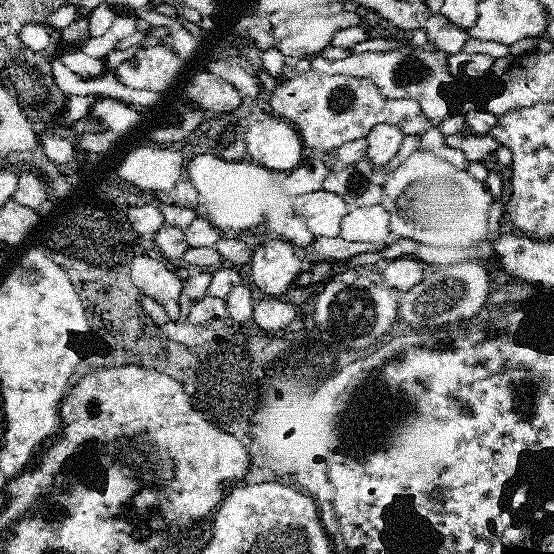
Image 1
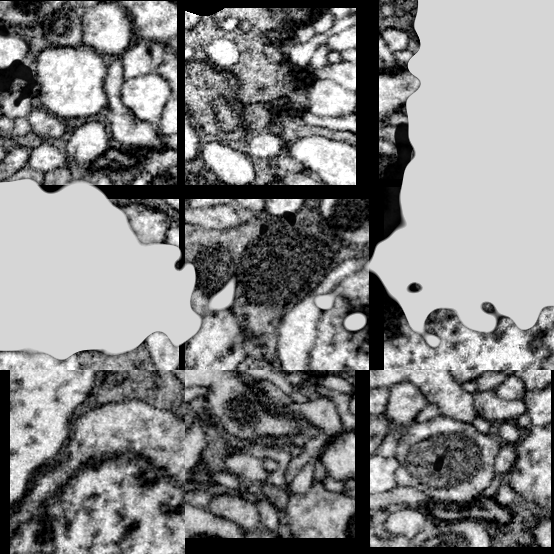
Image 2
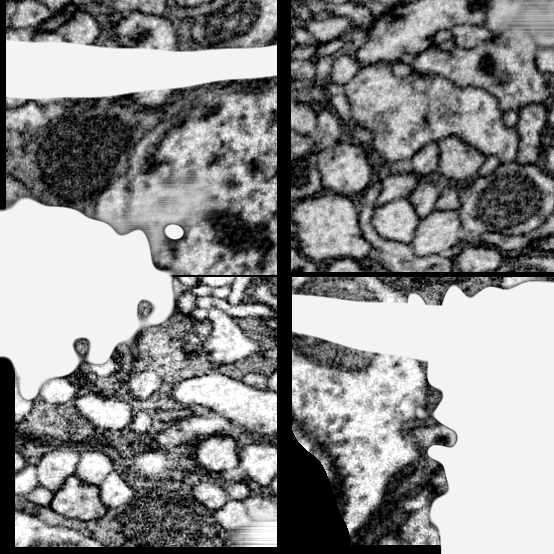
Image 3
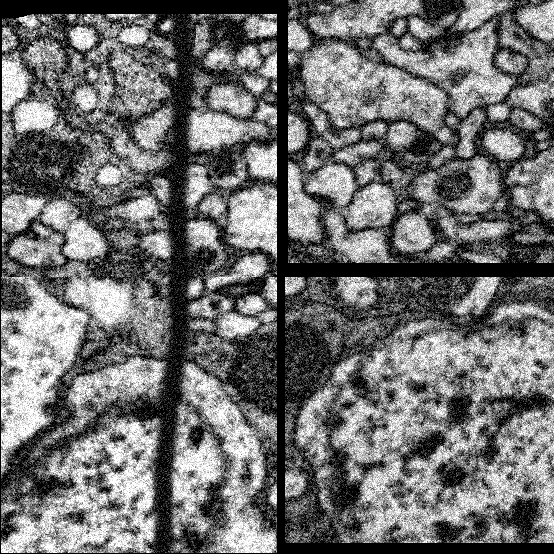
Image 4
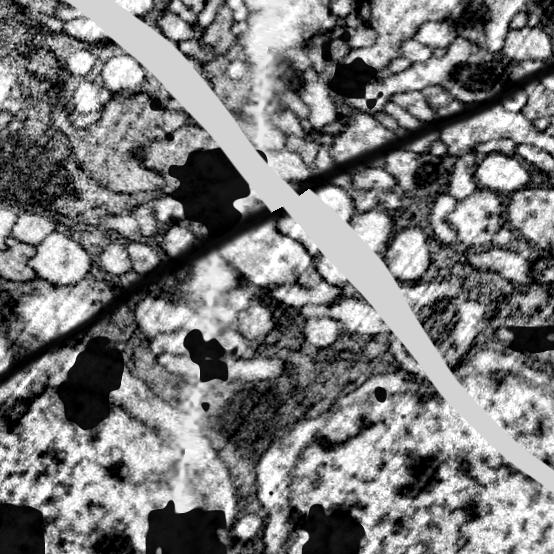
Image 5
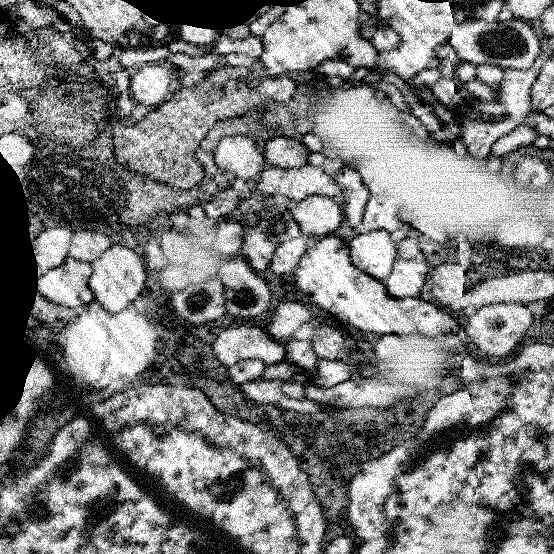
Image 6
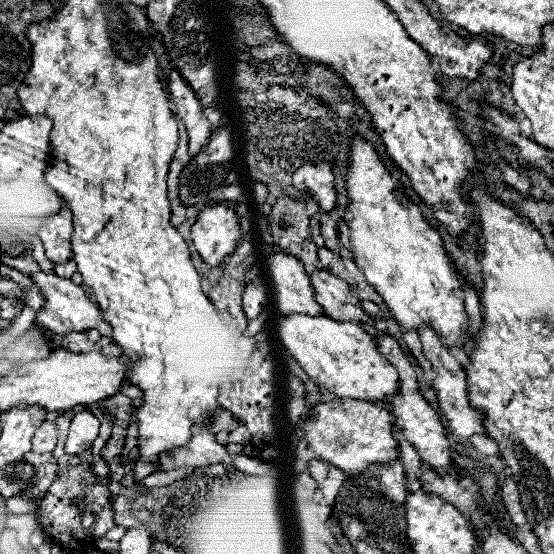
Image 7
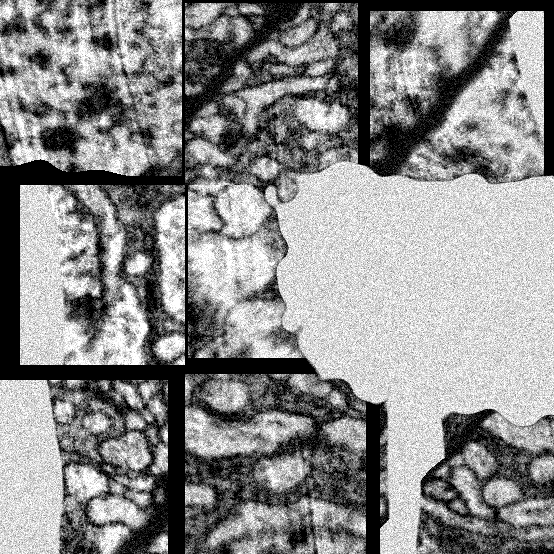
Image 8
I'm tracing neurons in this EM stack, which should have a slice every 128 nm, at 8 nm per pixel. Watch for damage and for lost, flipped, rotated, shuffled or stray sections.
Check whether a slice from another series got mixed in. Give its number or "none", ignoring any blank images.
7

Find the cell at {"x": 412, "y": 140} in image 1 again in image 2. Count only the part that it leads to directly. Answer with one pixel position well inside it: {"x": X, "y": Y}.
{"x": 432, "y": 411}

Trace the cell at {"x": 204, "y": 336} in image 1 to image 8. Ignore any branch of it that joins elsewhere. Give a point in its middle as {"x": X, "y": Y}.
{"x": 534, "y": 511}

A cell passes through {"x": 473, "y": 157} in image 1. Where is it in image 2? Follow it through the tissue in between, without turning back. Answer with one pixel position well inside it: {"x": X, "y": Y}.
{"x": 489, "y": 406}

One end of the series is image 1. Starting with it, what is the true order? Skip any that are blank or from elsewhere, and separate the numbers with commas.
1, 2, 3, 4, 5, 6, 8

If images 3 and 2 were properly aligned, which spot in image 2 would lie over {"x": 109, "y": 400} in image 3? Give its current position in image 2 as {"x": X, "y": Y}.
{"x": 242, "y": 147}

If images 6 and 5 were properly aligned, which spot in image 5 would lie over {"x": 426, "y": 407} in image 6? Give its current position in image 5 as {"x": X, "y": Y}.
{"x": 352, "y": 384}

